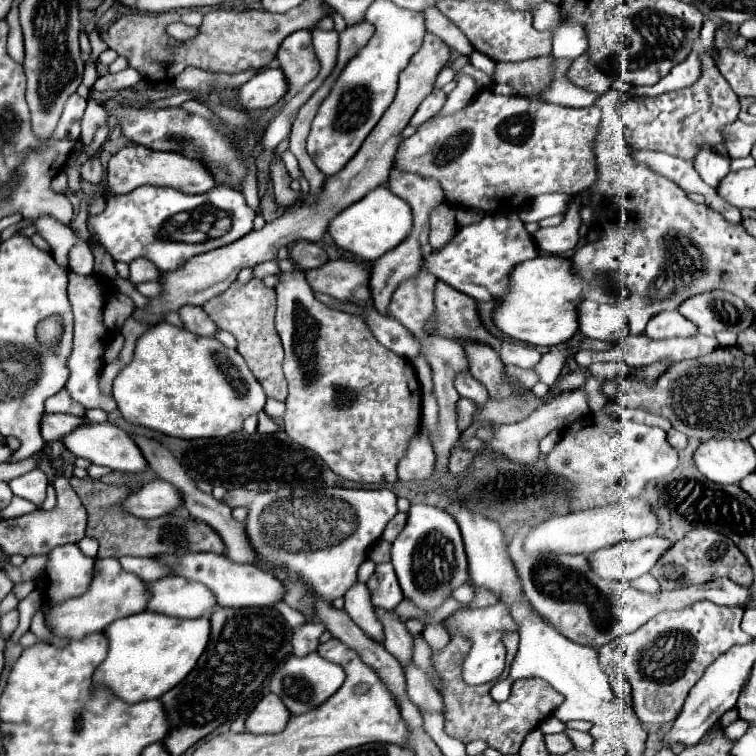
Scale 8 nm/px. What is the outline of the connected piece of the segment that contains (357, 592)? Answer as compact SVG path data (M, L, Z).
M358 582L352 590L346 592L344 596L346 606L344 610L350 614L350 618L376 642L384 642L384 626L380 624L380 620L376 620L376 612L374 606L370 604L370 592L368 586Z

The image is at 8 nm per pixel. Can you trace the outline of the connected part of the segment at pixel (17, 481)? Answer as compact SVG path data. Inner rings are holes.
M36 468L24 476L18 476L14 480L10 480L10 488L16 496L20 498L26 498L30 502L34 502L36 506L40 506L46 498L46 486L48 486L48 480L46 480L46 474Z

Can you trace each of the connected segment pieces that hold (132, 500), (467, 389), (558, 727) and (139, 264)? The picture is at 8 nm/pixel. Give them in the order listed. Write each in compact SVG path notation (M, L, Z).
M152 480L122 500L122 510L136 518L158 518L182 504L176 488L164 480Z
M458 374L456 376L456 390L460 396L466 396L466 398L472 398L476 406L482 406L486 400L488 400L488 392L486 388L472 376L468 374Z
M548 716L542 724L540 724L540 730L542 730L542 734L554 734L554 732L564 732L564 728L566 728L566 724L564 722L560 722L558 718L554 718L554 716Z
M142 258L130 262L130 282L132 284L150 282L150 280L160 280L160 272L154 264L150 264L148 260L142 260Z

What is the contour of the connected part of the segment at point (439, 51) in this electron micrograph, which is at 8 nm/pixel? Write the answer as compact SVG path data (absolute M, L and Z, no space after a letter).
M426 32L420 50L412 56L408 66L400 74L400 84L398 84L398 92L396 92L394 102L384 112L384 116L380 118L376 128L368 134L368 138L364 140L364 144L360 146L356 156L338 174L326 178L324 188L320 190L320 196L312 204L306 204L302 200L300 204L296 204L292 208L286 208L284 214L280 214L276 220L268 222L262 230L252 230L252 232L248 232L246 236L242 236L240 240L236 240L232 244L226 244L226 246L216 248L212 252L206 252L202 256L190 258L186 262L186 266L182 266L180 270L162 274L162 280L160 280L160 284L164 288L162 296L150 300L148 312L136 310L134 316L138 320L142 320L142 322L150 322L152 324L156 320L162 320L166 310L178 310L180 306L186 306L186 304L202 306L204 302L208 302L214 296L222 294L236 280L236 276L238 276L238 272L242 268L254 268L260 262L276 258L278 248L280 246L288 246L290 240L292 242L296 242L296 240L320 242L324 232L326 232L328 222L338 212L342 212L342 208L354 204L356 200L366 196L370 190L374 190L376 186L384 184L384 180L388 180L388 172L392 168L392 160L394 160L396 148L402 142L400 132L406 128L406 124L414 116L414 112L418 110L420 102L434 90L436 76L448 64L448 58L450 58L450 46L442 38L434 36L432 32Z

